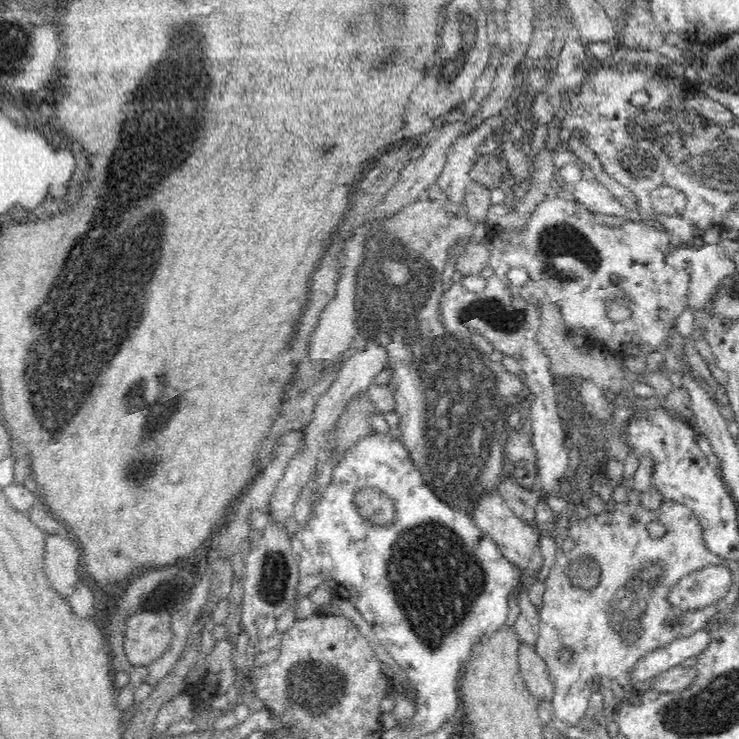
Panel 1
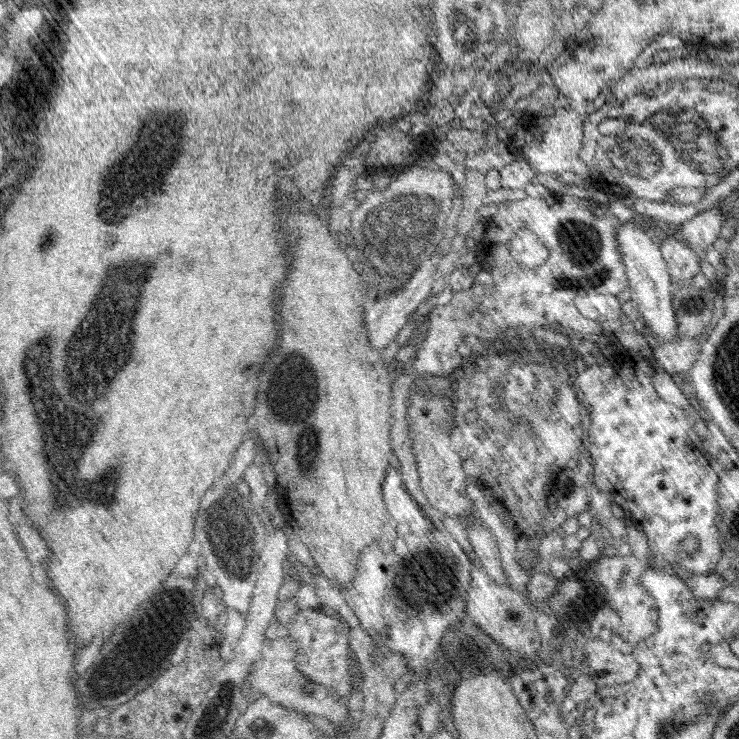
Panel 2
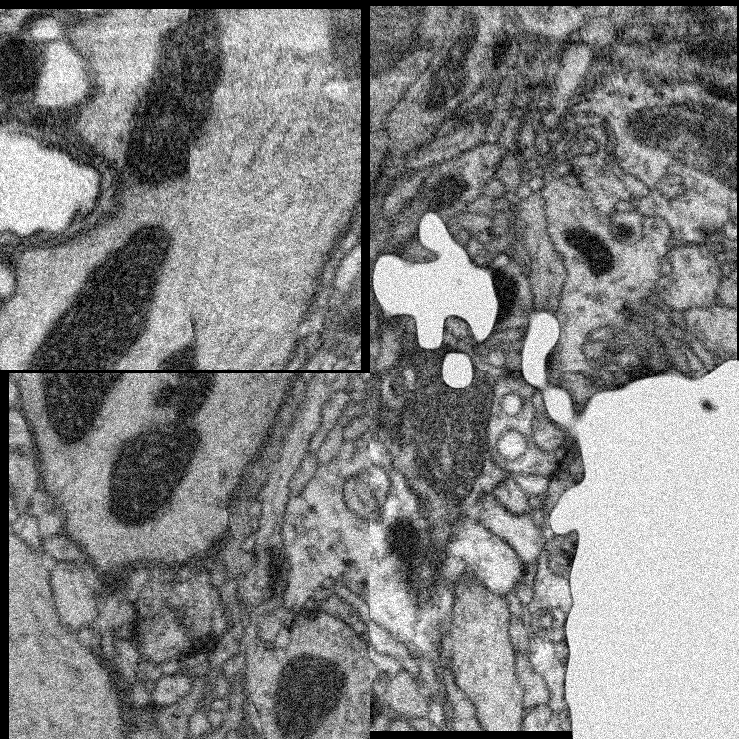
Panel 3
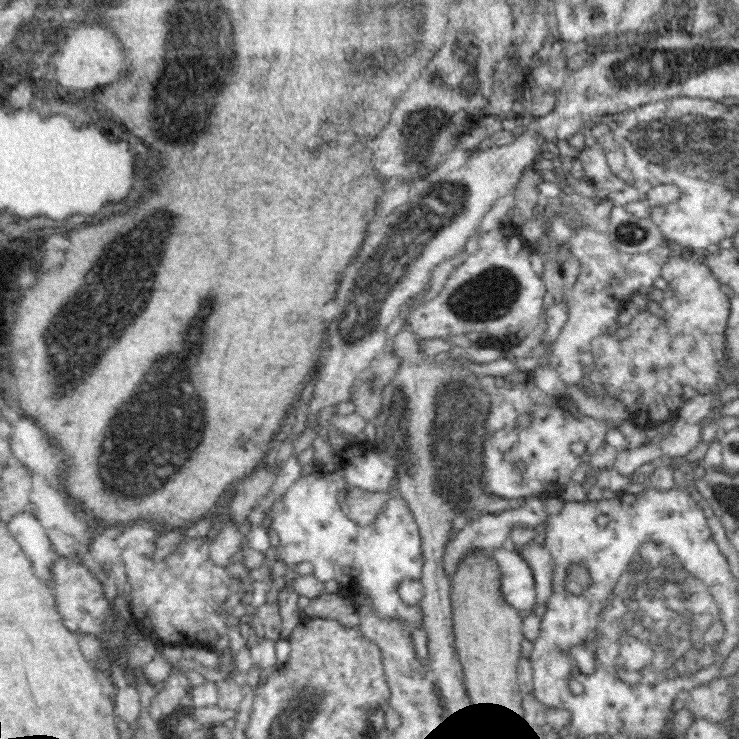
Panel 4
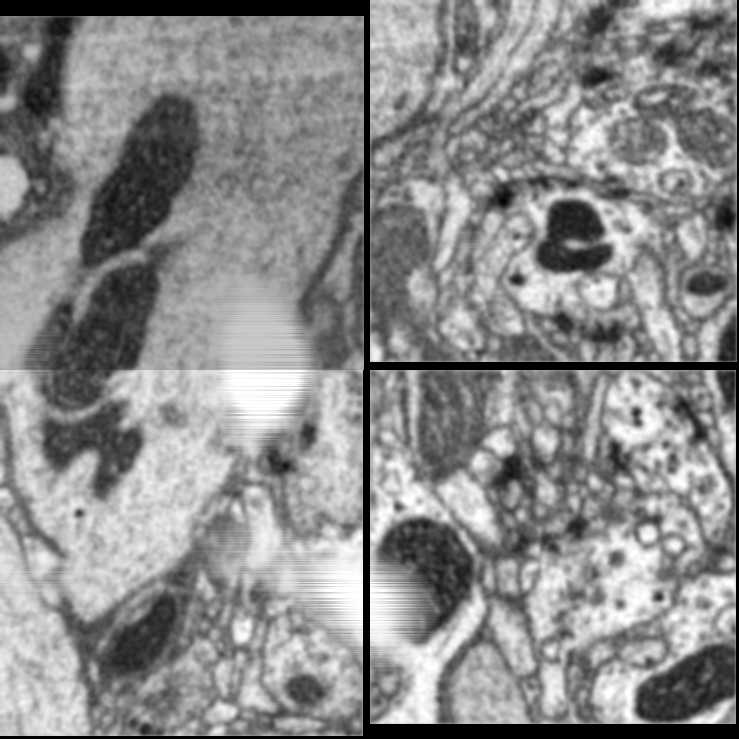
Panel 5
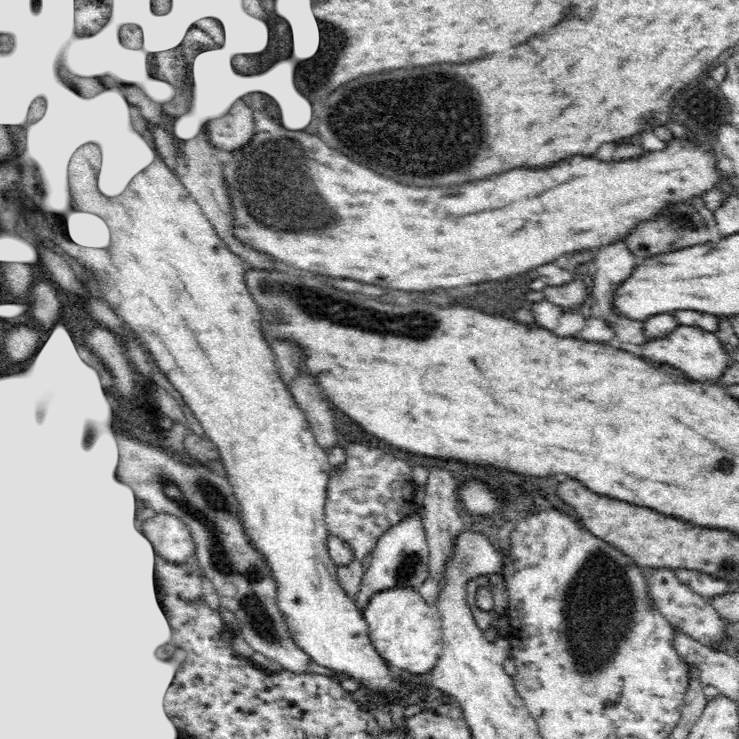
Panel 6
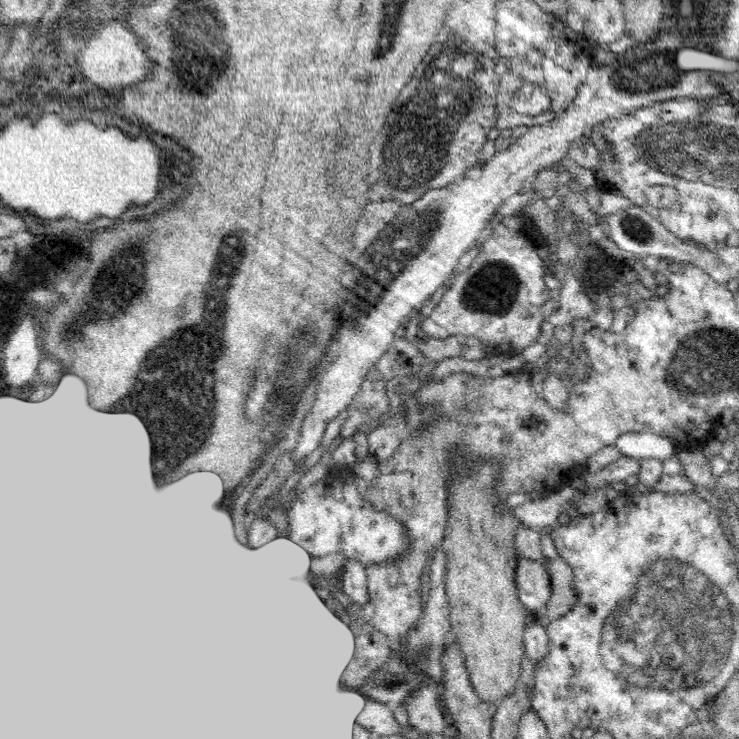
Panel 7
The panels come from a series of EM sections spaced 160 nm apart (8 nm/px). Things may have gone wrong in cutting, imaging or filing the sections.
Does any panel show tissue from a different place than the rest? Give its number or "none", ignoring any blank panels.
6

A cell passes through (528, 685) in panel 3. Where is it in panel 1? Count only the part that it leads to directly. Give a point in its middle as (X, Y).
(534, 673)

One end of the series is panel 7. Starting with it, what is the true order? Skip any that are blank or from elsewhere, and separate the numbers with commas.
7, 4, 3, 1, 5, 2

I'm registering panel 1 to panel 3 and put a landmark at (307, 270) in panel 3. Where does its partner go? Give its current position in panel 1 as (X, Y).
(308, 277)

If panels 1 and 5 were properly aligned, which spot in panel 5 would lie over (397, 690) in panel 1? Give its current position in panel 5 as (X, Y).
(386, 686)

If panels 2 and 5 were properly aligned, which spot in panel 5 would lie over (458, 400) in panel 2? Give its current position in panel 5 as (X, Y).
(456, 393)

